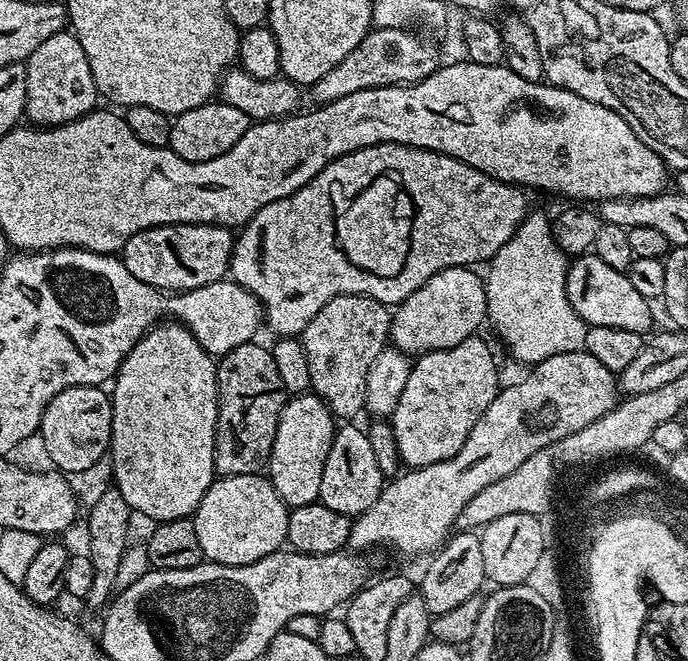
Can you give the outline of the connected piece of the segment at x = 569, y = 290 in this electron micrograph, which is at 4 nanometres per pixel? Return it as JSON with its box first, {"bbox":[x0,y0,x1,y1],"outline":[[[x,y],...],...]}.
{"bbox":[566,254,653,333],"outline":[[[594,254],[577,256],[571,261],[566,278],[566,294],[573,310],[589,326],[618,326],[618,330],[634,330],[647,333],[652,324],[653,305],[638,290],[634,290],[630,278],[614,266],[606,266],[602,258]]]}

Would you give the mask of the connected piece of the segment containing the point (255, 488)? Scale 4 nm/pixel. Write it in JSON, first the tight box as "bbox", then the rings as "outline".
{"bbox":[194,475,289,566],"outline":[[[263,475],[213,479],[194,513],[205,561],[242,566],[281,551],[288,538],[289,511],[288,505],[274,490],[272,481]]]}

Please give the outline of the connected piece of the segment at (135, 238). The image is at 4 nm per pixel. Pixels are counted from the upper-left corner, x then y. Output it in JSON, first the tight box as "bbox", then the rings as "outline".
{"bbox":[122,224,233,294],"outline":[[[160,224],[134,233],[124,243],[122,259],[138,282],[179,294],[225,279],[232,263],[233,243],[233,229],[223,224]]]}

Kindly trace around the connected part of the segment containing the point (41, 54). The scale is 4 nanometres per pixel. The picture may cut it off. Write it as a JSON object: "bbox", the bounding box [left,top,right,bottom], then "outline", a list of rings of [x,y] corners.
{"bbox":[26,30,98,126],"outline":[[[65,30],[42,42],[26,61],[27,119],[36,126],[69,124],[97,107],[98,93],[86,52],[75,33]]]}

